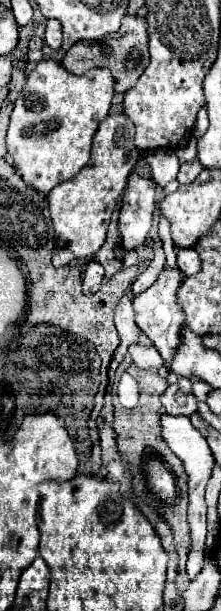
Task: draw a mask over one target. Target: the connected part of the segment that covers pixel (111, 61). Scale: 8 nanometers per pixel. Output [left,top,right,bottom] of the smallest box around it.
[62,16,150,92]

